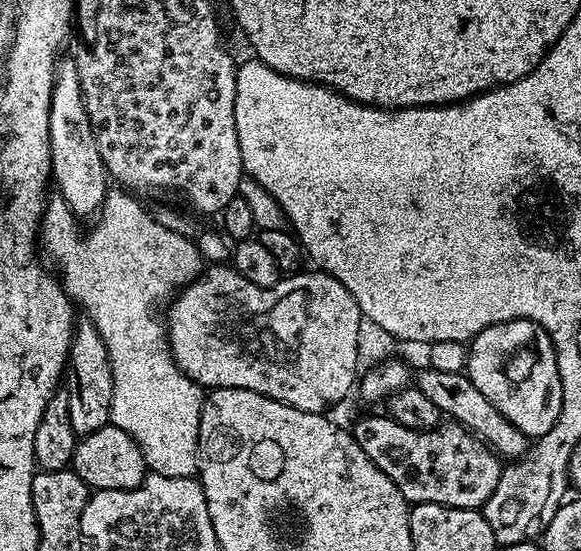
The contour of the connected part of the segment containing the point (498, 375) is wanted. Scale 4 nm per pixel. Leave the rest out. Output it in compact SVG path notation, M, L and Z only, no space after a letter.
M518 319L483 327L469 343L464 370L476 388L484 393L484 398L510 423L515 424L516 428L524 432L528 438L537 438L547 434L552 425L559 421L563 394L562 385L559 382L554 345L547 333L535 322Z

